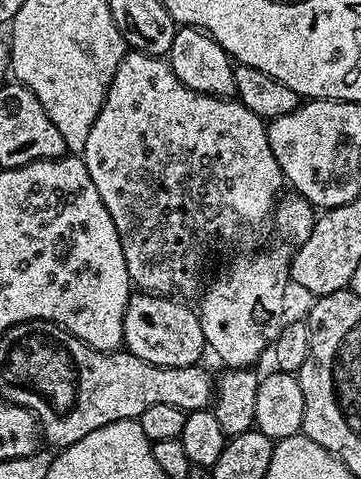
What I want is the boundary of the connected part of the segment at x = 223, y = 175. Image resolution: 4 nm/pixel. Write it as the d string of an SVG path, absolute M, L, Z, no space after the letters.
M127 51L120 59L120 67L116 67L116 75L112 75L112 83L80 156L88 167L92 183L96 183L96 191L100 191L100 199L104 199L104 207L108 207L108 215L112 215L112 223L116 223L116 235L120 235L120 247L124 251L128 275L141 292L156 293L159 297L177 295L182 299L190 299L186 297L192 296L194 292L195 296L199 292L198 280L202 277L210 245L216 244L218 240L232 240L234 232L241 225L262 225L271 220L283 192L281 189L284 189L284 178L280 163L276 163L276 155L272 155L272 147L268 147L266 127L267 122L263 118L248 111L248 107L244 107L236 99L204 95L200 91L192 91L192 87L184 87L184 83L176 79L169 60L133 51Z

